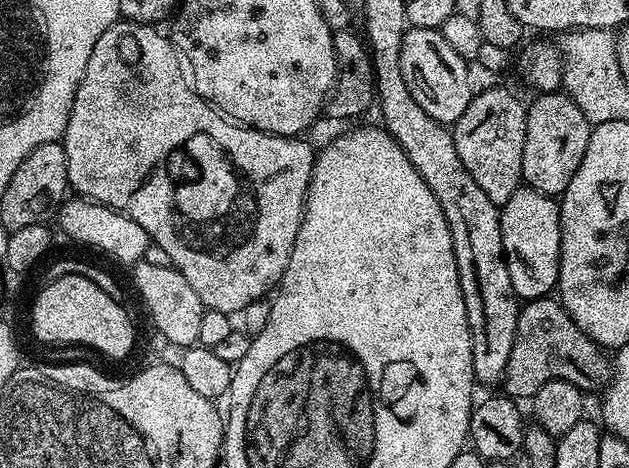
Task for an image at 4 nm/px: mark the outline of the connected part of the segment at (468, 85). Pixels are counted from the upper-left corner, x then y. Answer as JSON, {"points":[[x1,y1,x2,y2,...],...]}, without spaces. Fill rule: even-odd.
{"points":[[405,29,400,67,402,80,406,80,406,88,410,88,410,96,418,100,418,108,422,108,426,116,445,124,454,124,472,103,474,89,472,90,472,82,468,79,469,63,458,56,458,52,450,48,450,44,446,44,439,30]]}

